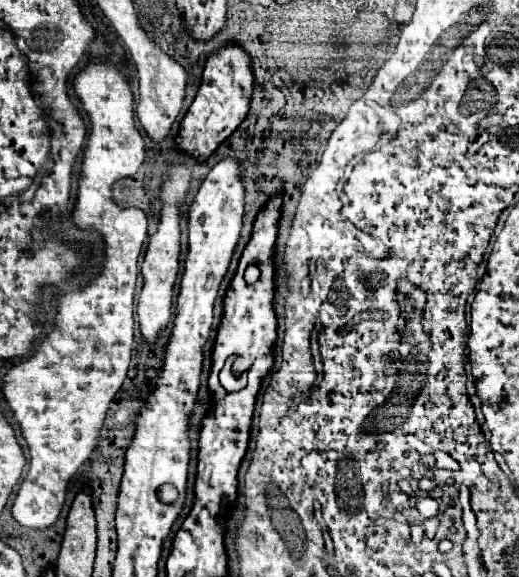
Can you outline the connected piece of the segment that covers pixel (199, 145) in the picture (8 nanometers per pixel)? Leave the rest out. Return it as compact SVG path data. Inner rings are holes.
M229 44L221 48L221 52L209 56L203 72L203 82L199 86L199 92L185 114L181 122L181 130L175 138L177 150L191 154L197 162L205 162L217 146L231 136L237 126L243 122L243 118L249 112L249 102L253 94L253 72L251 72L251 60L247 52L237 46Z

